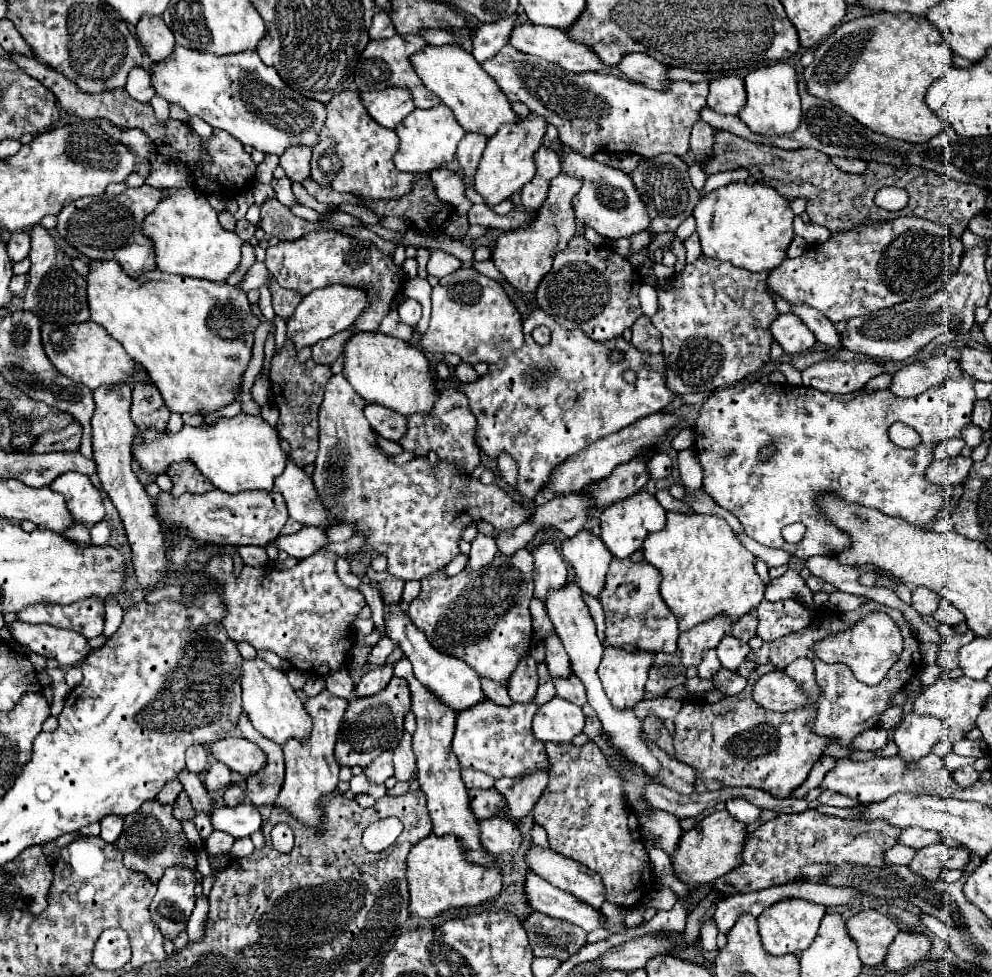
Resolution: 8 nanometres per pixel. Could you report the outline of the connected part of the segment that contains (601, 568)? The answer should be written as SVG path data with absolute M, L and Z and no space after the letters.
M580 531L562 545L564 559L572 565L574 573L568 583L574 583L582 593L598 599L604 589L604 577L610 567L612 555L606 551L600 537L592 537L590 531Z

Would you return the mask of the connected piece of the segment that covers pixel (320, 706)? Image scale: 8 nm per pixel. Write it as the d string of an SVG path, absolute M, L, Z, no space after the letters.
M322 689L316 697L310 697L306 705L306 713L312 719L312 733L308 741L288 741L284 749L286 759L286 781L282 785L282 791L276 799L276 805L288 809L296 819L300 819L306 825L320 829L320 807L318 799L324 795L330 795L336 791L338 785L338 763L334 759L334 743L340 729L342 715L346 711L346 699L334 697L326 689Z

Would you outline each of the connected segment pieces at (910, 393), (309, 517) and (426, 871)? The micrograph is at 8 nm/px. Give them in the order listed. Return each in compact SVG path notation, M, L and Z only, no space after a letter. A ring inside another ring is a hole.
M934 355L928 359L906 363L892 377L890 389L894 395L908 399L924 393L926 389L946 381L948 377L960 377L960 365L948 355Z
M288 461L284 473L276 479L276 491L280 491L286 499L288 513L294 521L322 529L330 529L332 525L336 525L334 519L326 513L322 499L314 489L312 477L292 461Z
M432 833L418 841L408 853L406 877L410 889L410 913L422 919L434 919L446 909L478 907L486 901L494 901L502 887L500 867L496 863L482 867L466 861L462 841L458 841L454 835L438 837Z

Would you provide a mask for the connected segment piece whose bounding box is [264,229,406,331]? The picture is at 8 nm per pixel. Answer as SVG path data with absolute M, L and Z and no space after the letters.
M328 229L312 231L306 237L300 237L298 241L280 241L278 245L268 247L264 263L280 287L292 291L296 289L302 297L314 289L336 283L364 289L370 299L370 305L354 323L358 331L378 331L380 321L390 311L392 299L404 289L406 283L402 265L396 265L394 259L382 253L372 241L362 241L358 237L350 237Z

